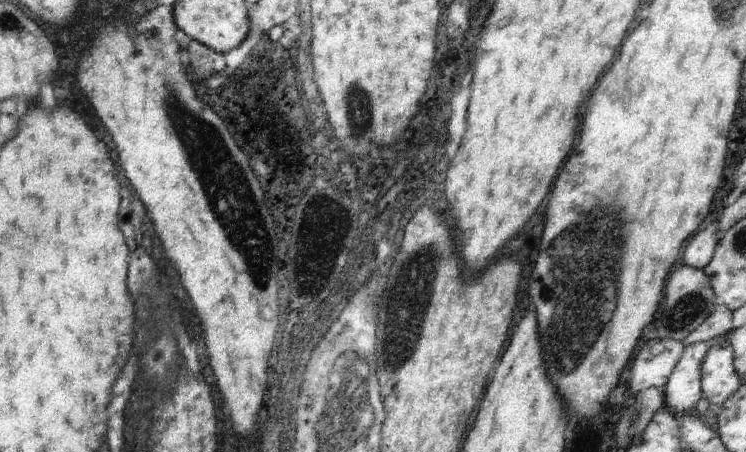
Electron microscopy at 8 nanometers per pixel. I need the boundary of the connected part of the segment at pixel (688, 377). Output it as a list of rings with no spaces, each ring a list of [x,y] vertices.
[[[718,337],[706,342],[691,343],[686,345],[684,352],[682,353],[682,358],[680,358],[680,362],[676,364],[673,373],[669,376],[668,382],[663,387],[665,410],[670,410],[675,416],[679,416],[692,412],[696,404],[700,402],[700,398],[702,398],[702,358],[706,356],[706,350],[722,338],[723,337]]]

